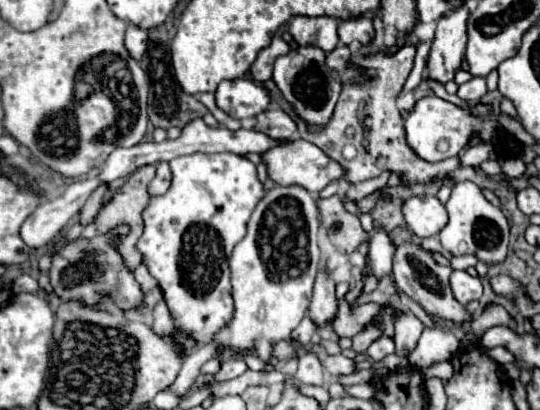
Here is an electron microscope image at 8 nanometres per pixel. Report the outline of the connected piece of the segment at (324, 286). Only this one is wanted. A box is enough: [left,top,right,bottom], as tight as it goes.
[308,269,338,325]

